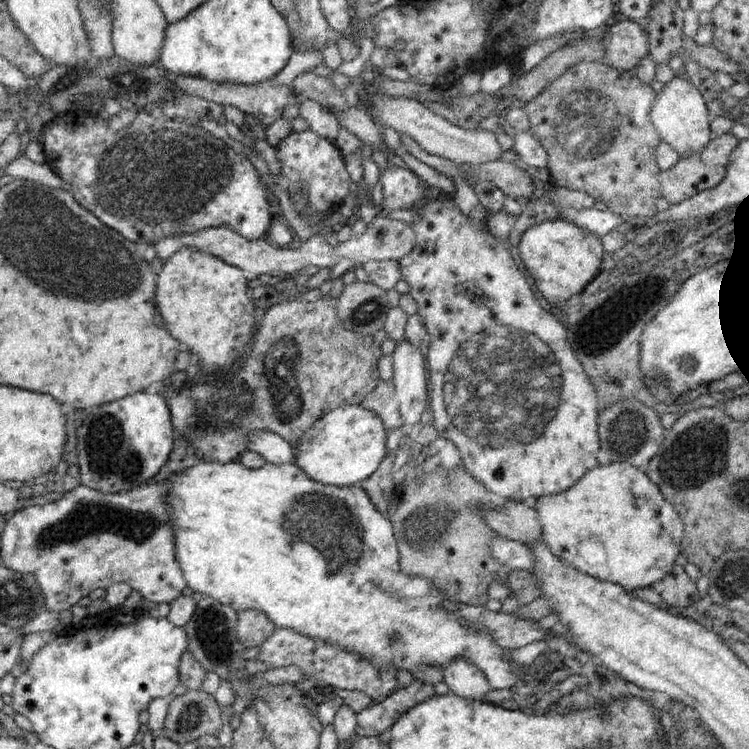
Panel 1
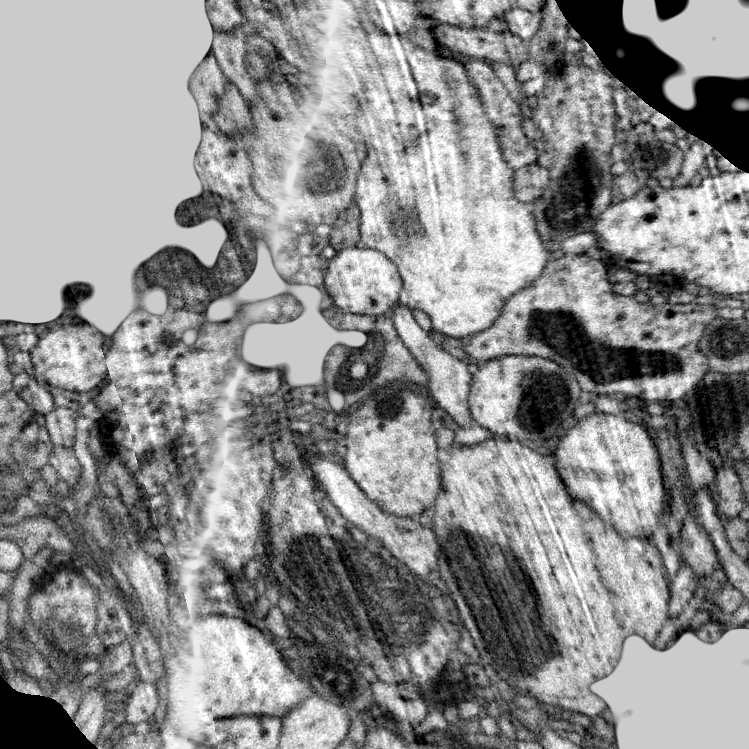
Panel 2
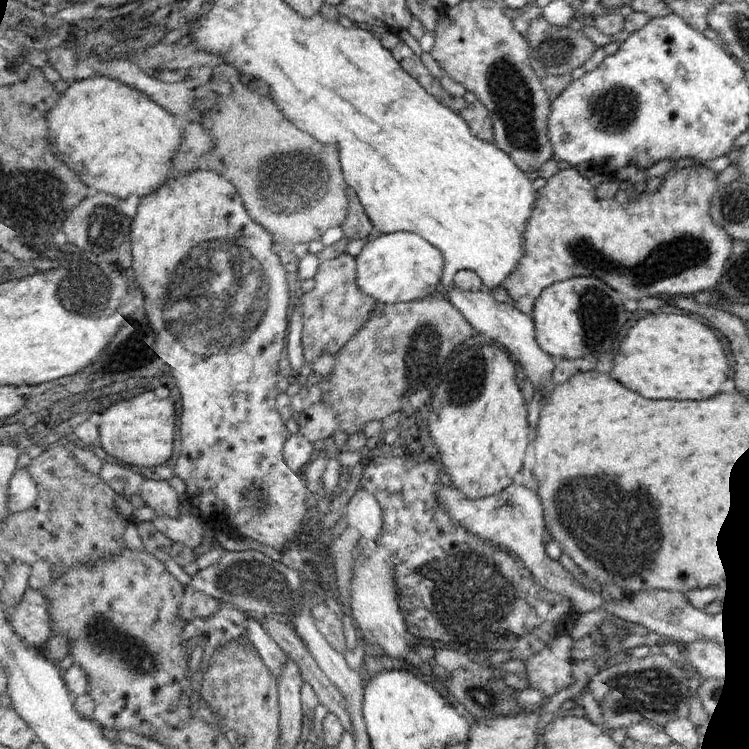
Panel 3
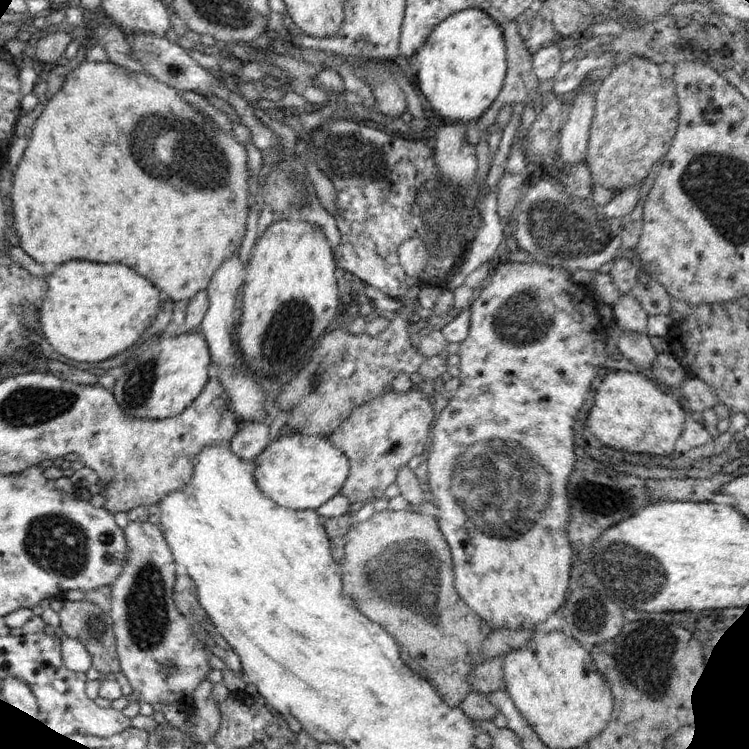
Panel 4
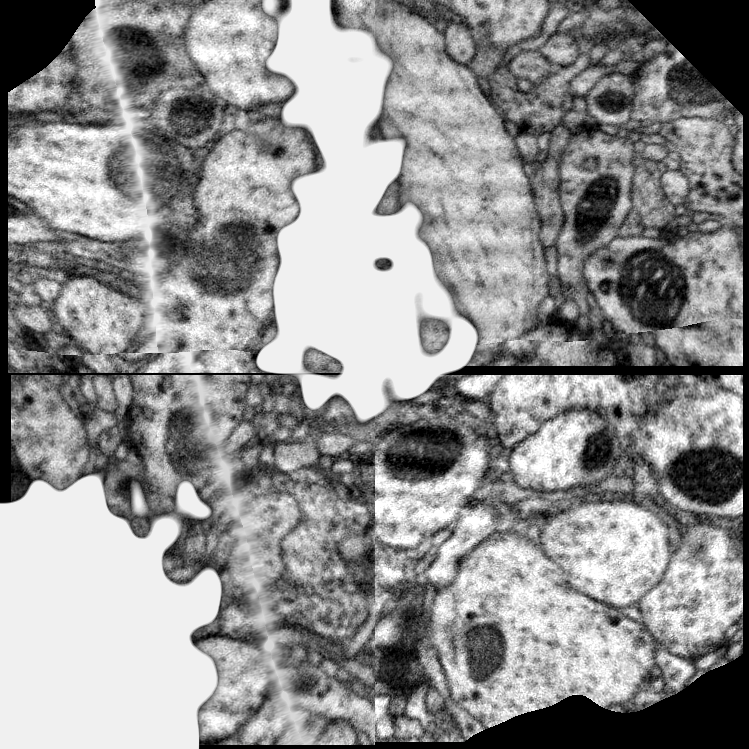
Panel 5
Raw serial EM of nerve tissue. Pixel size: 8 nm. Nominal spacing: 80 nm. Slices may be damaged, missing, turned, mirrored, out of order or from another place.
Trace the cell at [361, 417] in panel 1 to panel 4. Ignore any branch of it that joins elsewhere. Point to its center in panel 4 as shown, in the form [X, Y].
[292, 473]

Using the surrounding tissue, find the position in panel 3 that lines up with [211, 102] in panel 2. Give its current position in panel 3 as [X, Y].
[184, 157]

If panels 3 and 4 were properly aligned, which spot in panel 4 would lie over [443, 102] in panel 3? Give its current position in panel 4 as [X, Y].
[212, 622]

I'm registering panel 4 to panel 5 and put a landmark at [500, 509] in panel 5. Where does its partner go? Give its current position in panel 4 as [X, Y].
[208, 305]

